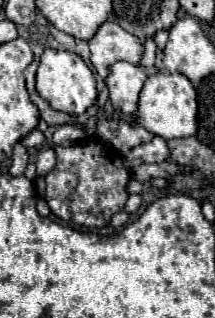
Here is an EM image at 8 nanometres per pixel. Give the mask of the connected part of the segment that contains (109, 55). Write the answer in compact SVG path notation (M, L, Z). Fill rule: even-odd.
M106 20L98 32L88 40L90 46L90 62L98 70L102 78L106 78L108 68L118 62L126 60L130 64L140 64L144 46L132 34L126 34L116 22Z

